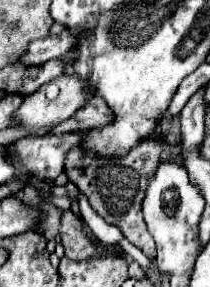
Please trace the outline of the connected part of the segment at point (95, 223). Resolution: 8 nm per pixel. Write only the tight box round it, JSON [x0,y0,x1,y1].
[80,194,122,244]

